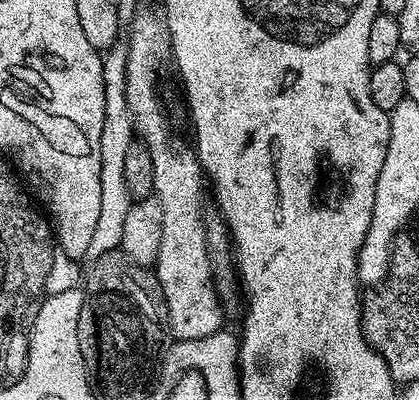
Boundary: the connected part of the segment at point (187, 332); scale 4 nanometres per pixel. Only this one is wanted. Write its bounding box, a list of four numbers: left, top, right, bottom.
[127,29,223,341]

